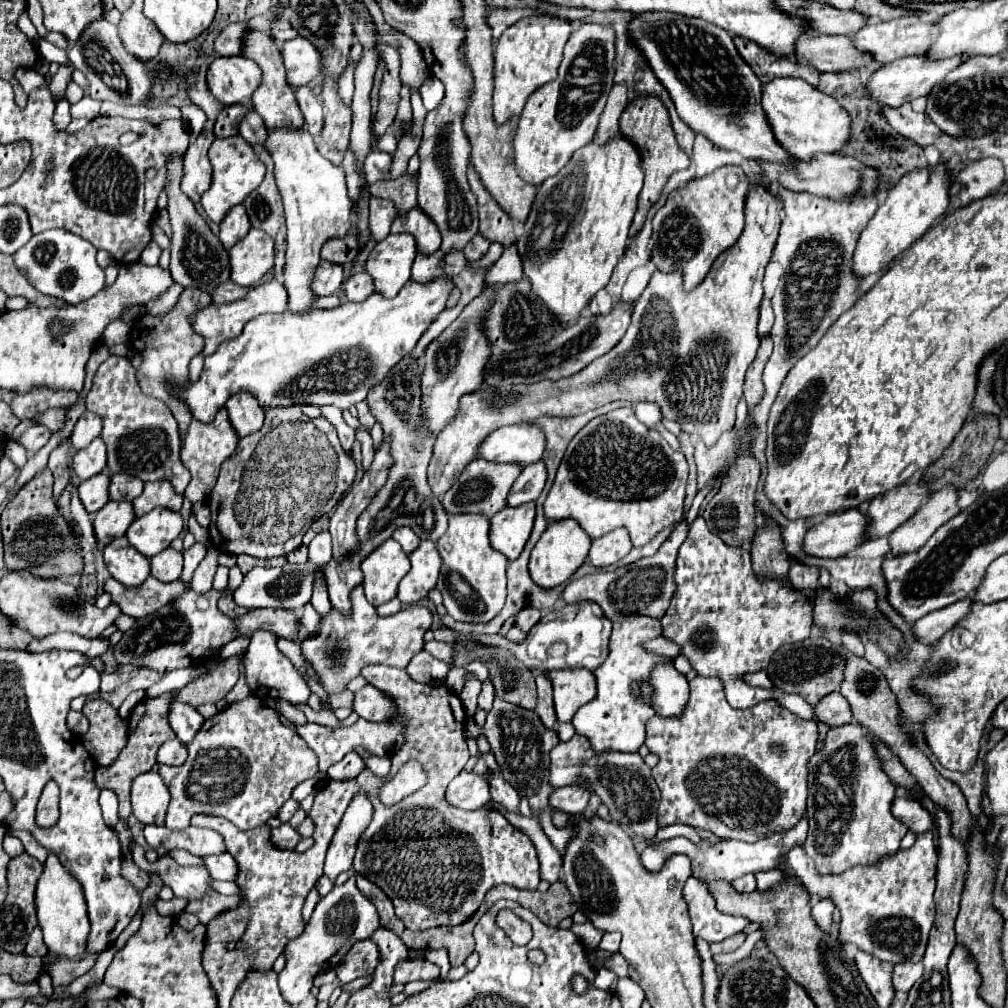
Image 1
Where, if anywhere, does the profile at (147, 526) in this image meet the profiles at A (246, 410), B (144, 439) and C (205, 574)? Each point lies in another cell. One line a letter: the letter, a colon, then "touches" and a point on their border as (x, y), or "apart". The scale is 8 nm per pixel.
A: apart
B: apart
C: apart

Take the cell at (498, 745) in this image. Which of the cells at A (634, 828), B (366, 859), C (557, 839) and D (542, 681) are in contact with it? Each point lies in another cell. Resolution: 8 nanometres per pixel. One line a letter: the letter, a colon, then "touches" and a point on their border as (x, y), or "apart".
A: touches (550, 765)
B: touches (465, 728)
C: touches (543, 811)
D: touches (542, 721)

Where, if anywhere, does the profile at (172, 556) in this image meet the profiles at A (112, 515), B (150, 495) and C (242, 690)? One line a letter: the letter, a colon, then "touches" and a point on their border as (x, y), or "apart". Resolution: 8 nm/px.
A: apart
B: apart
C: apart

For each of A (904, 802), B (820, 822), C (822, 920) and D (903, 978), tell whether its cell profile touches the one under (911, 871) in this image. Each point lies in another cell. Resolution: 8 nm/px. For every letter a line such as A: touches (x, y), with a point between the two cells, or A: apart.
A: touches (924, 831)
B: touches (846, 869)
C: touches (830, 898)
D: touches (908, 961)

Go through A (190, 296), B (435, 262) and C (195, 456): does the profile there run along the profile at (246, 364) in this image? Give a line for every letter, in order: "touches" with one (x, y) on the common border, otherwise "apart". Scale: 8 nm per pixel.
A: touches (186, 404)
B: touches (427, 280)
C: touches (209, 420)

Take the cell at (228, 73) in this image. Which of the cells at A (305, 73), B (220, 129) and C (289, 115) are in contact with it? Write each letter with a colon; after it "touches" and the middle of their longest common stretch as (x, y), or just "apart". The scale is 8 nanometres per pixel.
A: apart
B: touches (237, 103)
C: touches (259, 69)

